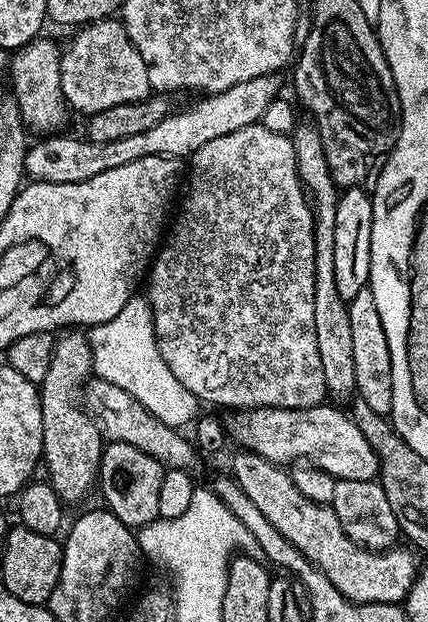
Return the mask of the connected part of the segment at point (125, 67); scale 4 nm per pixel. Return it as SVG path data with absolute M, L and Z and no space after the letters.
M107 18L105 20L96 20L92 24L88 24L77 29L78 32L70 40L70 45L64 48L61 53L62 61L60 62L60 74L62 75L61 88L70 94L70 98L74 100L70 108L75 104L84 106L85 108L98 108L126 104L128 101L136 101L145 99L151 93L150 79L148 78L148 70L144 66L144 58L140 58L140 50L136 50L136 46L130 37L129 30L125 27L121 19Z

